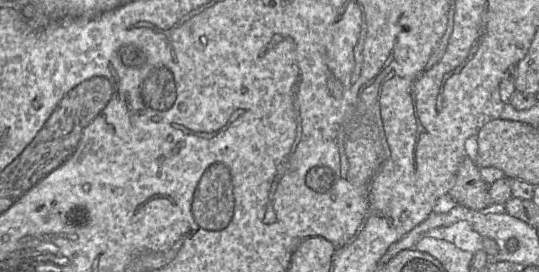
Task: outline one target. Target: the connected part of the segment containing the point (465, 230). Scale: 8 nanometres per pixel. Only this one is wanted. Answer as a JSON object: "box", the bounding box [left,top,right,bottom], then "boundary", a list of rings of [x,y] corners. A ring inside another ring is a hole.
{"box":[425,221,483,254],"boundary":[[[459,221],[450,226],[431,229],[425,236],[444,239],[473,254],[483,249],[483,237],[467,221]]]}

